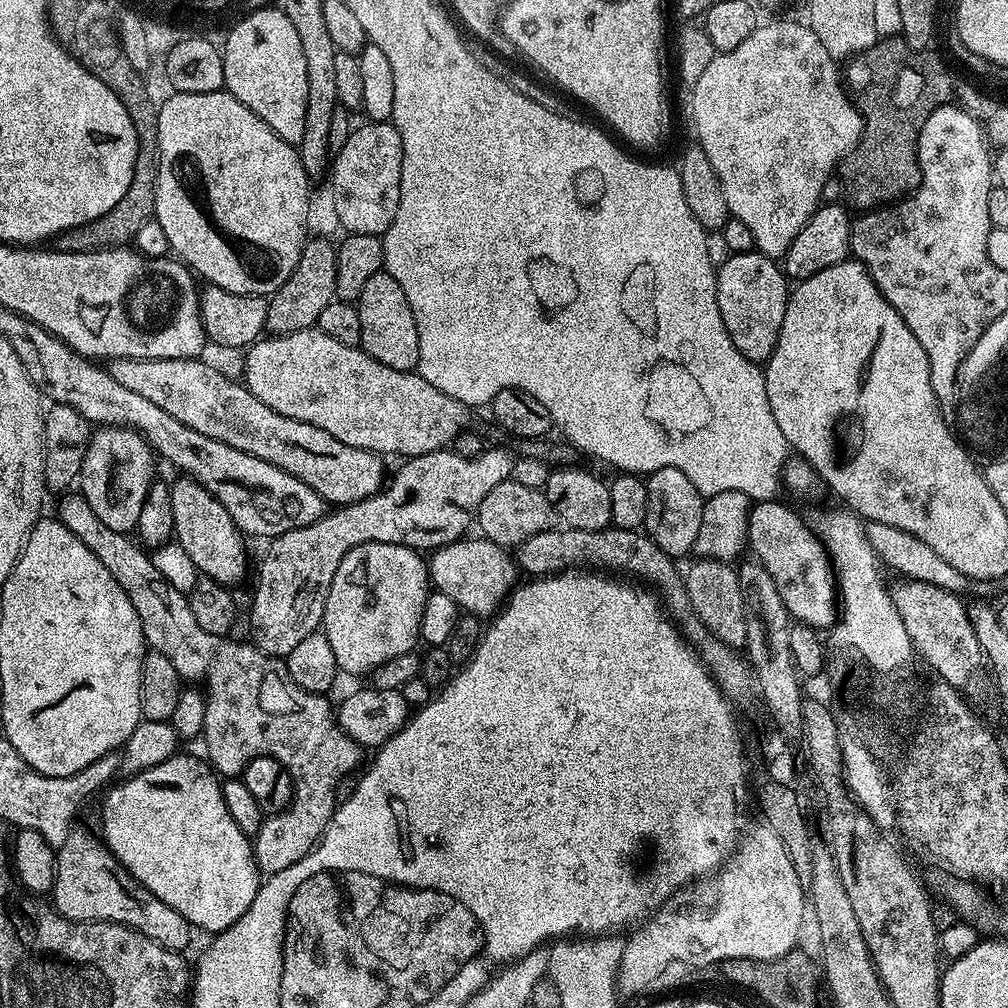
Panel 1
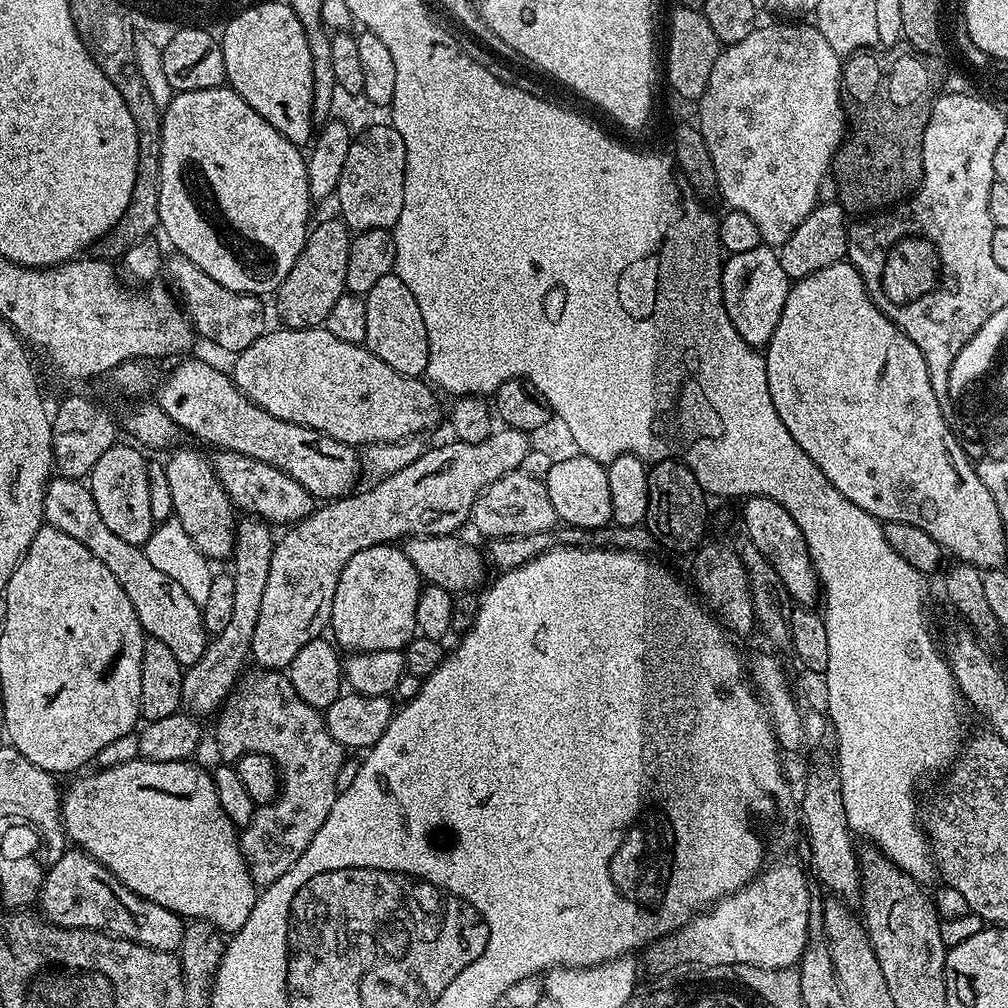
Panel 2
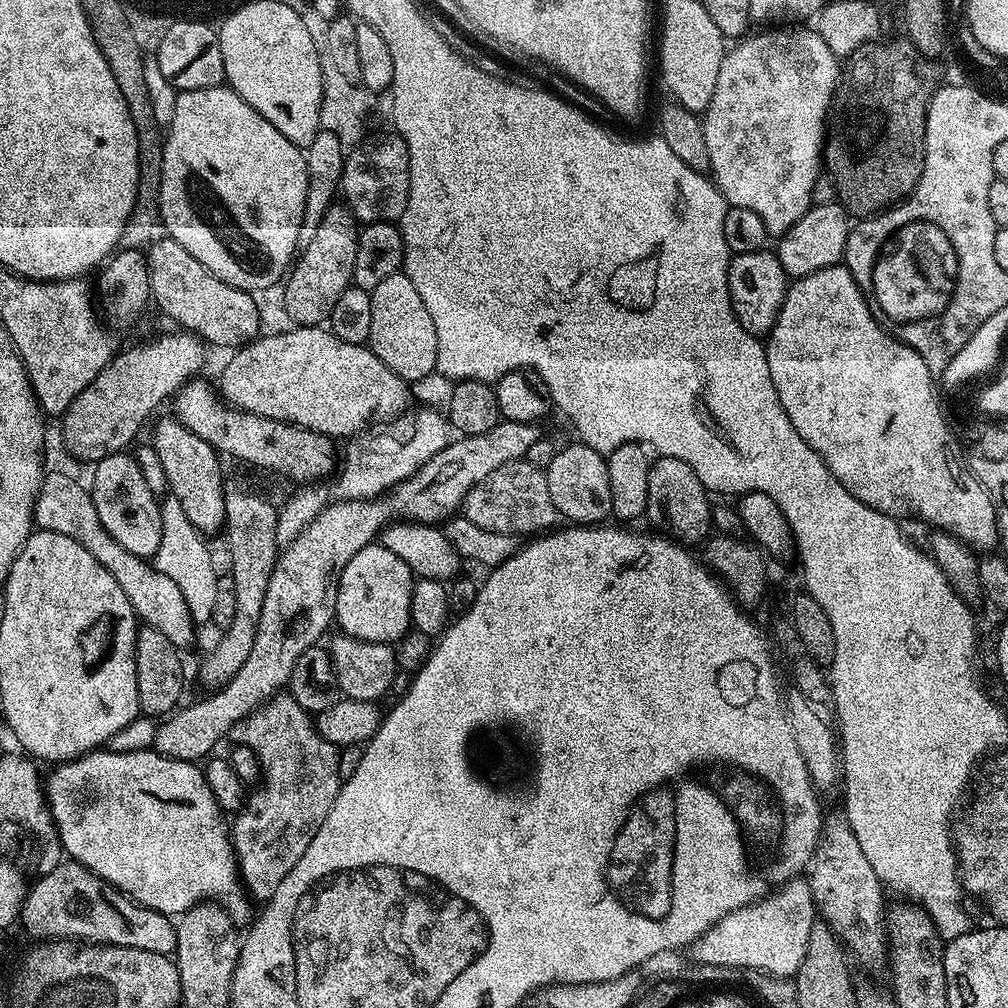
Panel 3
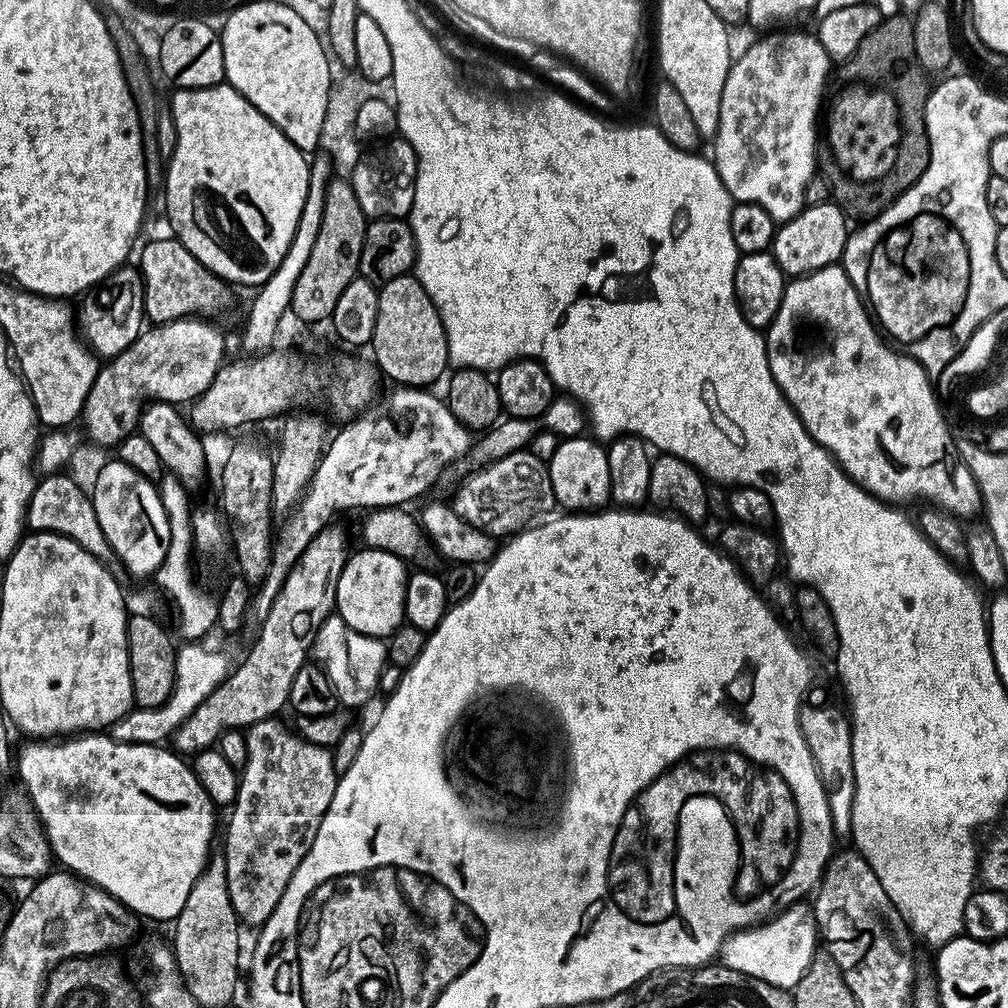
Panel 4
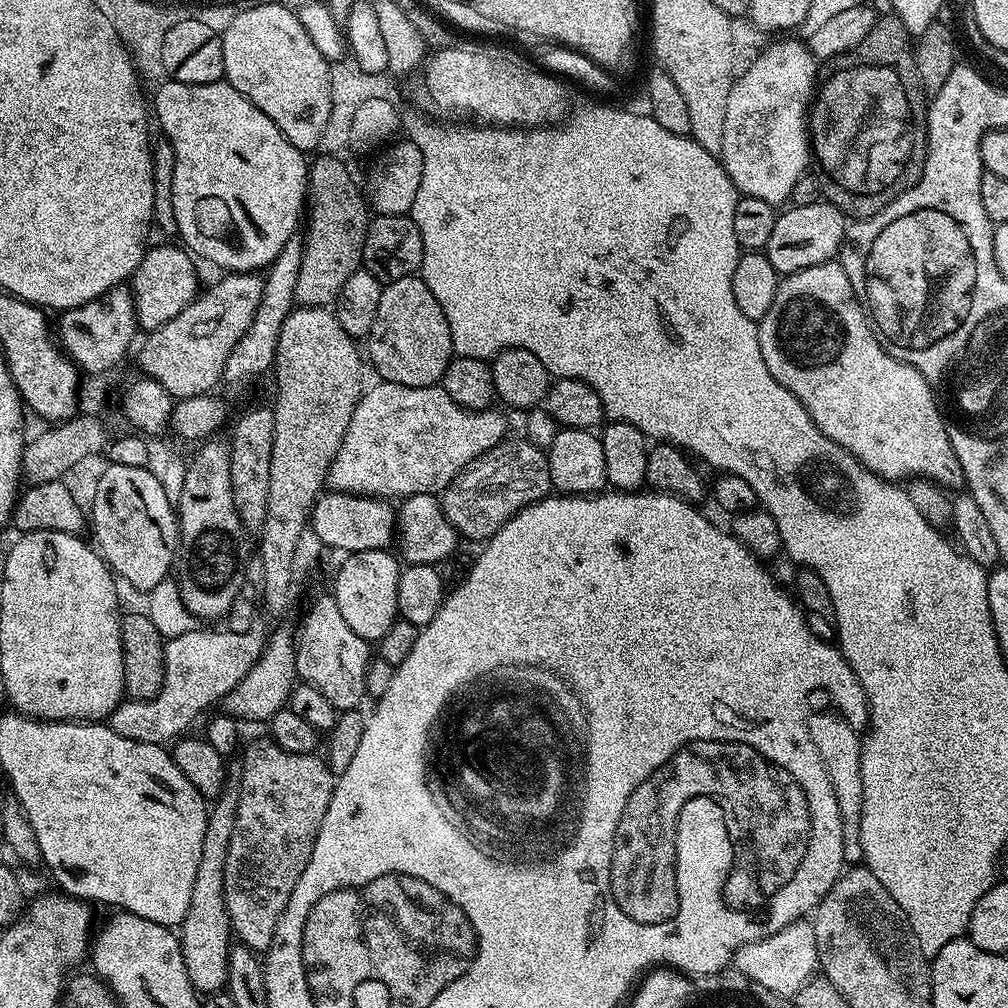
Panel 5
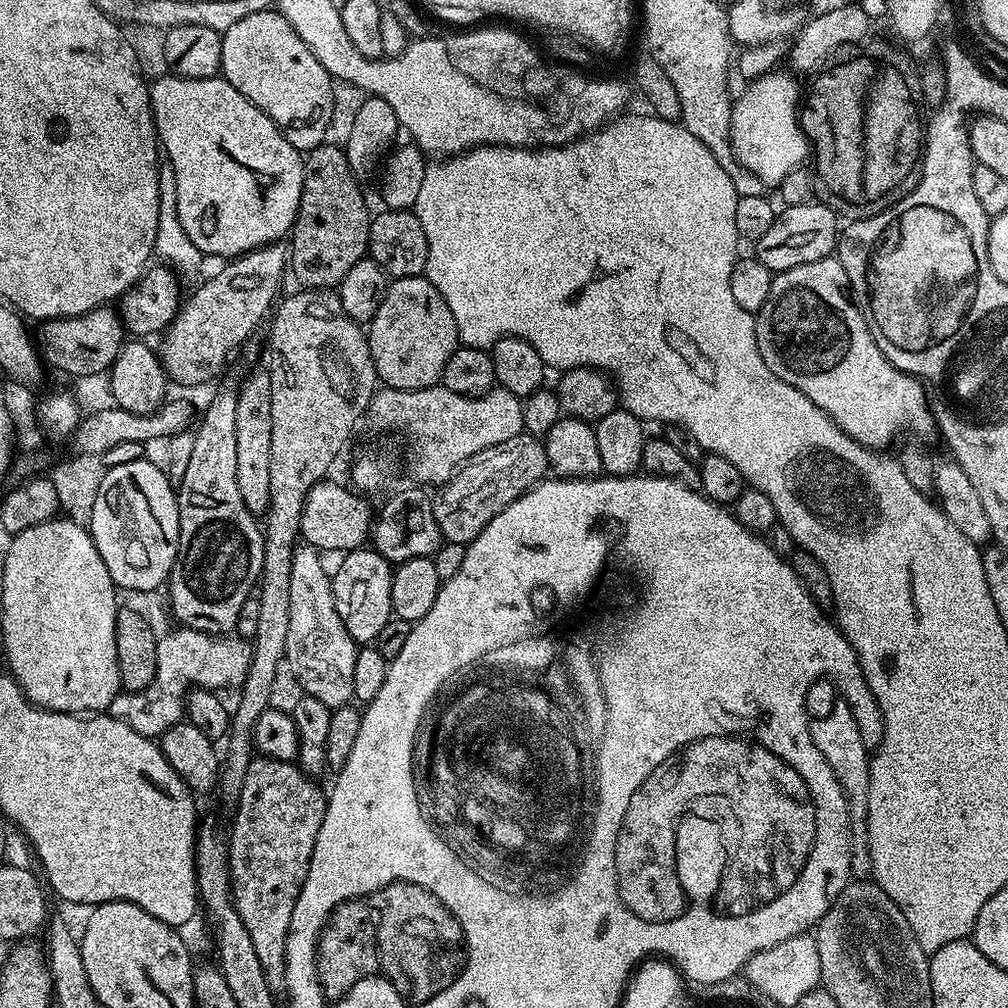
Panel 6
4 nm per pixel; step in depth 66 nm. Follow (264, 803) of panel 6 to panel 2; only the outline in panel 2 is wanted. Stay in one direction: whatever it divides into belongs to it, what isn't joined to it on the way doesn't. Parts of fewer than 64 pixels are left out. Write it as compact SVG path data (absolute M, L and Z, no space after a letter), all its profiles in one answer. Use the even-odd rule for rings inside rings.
M256 670L253 676L247 676L236 684L215 717L216 748L220 751L219 759L224 762L235 762L246 752L257 752L269 756L280 769L282 779L276 799L267 806L257 807L254 818L250 818L238 836L240 852L244 856L250 878L258 886L267 886L278 882L278 878L282 878L282 874L286 874L286 870L298 862L306 846L310 846L314 834L318 834L322 822L326 822L338 795L336 779L338 770L344 765L346 750L334 742L334 738L330 738L330 730L326 730L321 709L302 702L283 671Z

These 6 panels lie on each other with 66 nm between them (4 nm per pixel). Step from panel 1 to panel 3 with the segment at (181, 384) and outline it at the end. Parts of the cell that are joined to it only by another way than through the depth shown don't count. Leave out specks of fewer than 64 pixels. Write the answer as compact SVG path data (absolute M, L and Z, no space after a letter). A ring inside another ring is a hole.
M193 378L181 386L174 397L174 415L198 438L202 438L217 453L233 456L244 464L289 476L296 482L320 482L331 477L338 467L338 448L331 439L308 428L298 428L258 414L244 412L241 408L226 406L219 391L204 378Z

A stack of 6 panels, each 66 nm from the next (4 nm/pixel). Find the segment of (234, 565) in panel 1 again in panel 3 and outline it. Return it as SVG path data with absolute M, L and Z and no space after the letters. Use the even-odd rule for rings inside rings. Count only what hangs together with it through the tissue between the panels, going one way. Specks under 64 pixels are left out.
M168 414L168 416L162 417L156 425L154 424L151 425L153 428L150 443L152 449L158 454L158 458L162 458L162 470L166 470L168 492L174 498L178 498L184 513L201 534L219 533L224 523L224 486L226 483L226 476L220 473L221 457L216 449L210 447L202 438L198 438L198 434L194 434L189 428L182 426L182 422L177 420L175 415Z

